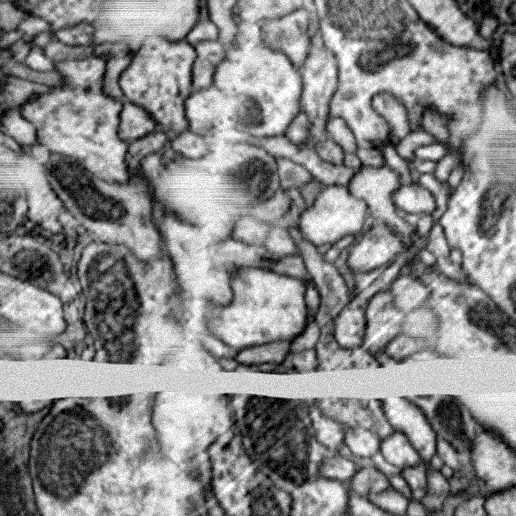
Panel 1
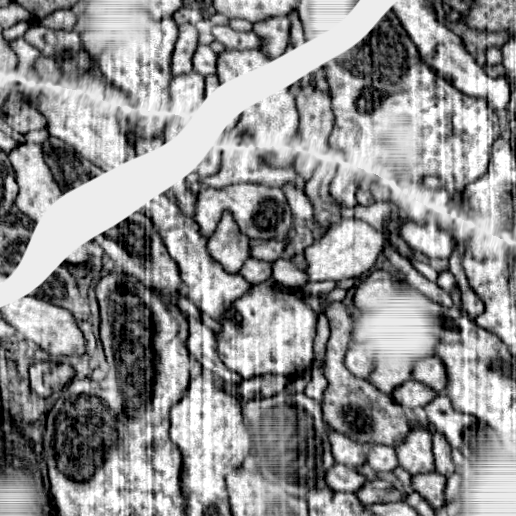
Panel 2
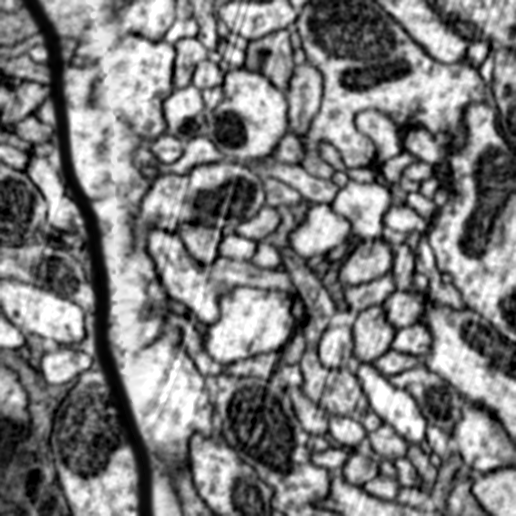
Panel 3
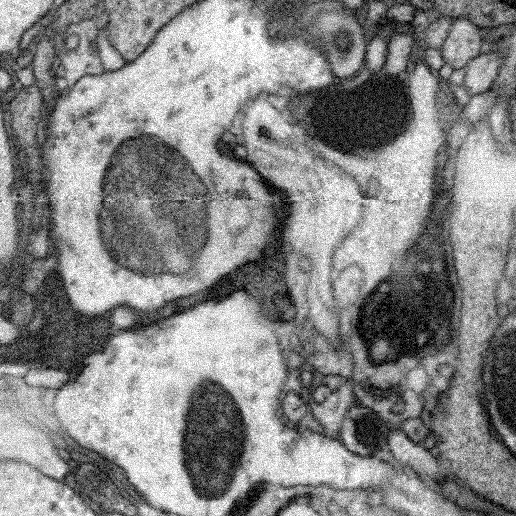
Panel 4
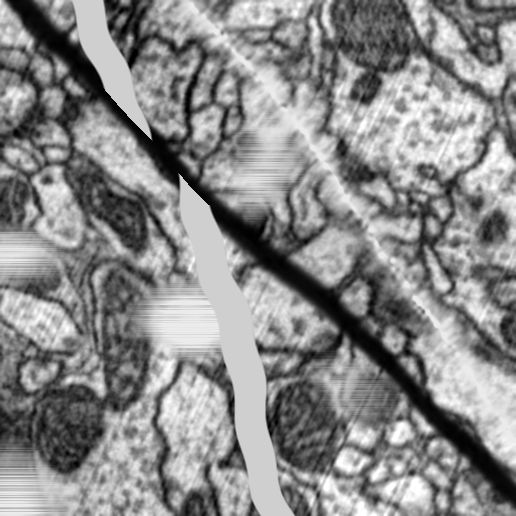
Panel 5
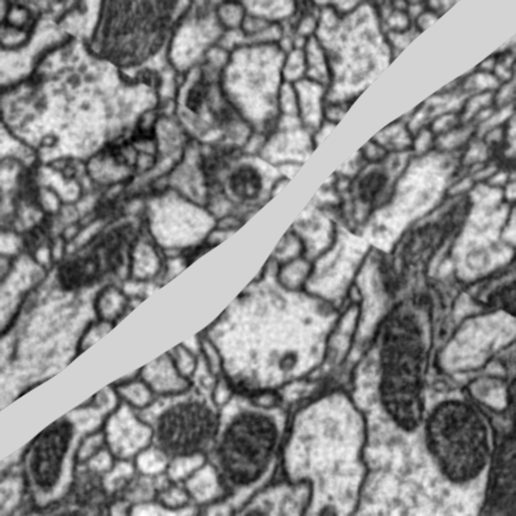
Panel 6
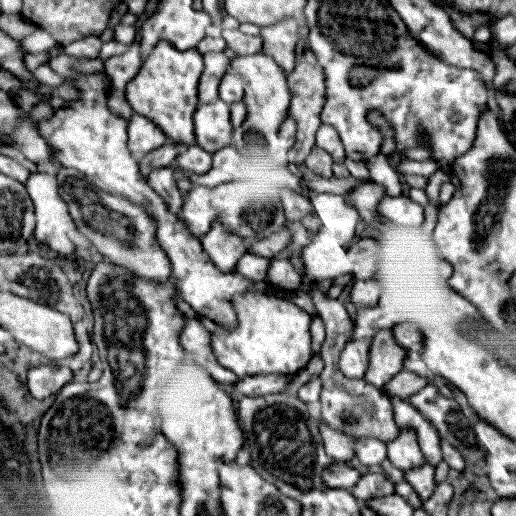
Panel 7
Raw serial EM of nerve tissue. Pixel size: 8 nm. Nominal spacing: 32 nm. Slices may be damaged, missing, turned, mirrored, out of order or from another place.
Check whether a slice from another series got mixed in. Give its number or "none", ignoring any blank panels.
4

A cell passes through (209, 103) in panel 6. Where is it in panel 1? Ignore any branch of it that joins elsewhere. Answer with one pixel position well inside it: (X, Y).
(298, 133)

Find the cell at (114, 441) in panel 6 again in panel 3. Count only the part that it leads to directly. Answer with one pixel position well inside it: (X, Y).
(385, 441)

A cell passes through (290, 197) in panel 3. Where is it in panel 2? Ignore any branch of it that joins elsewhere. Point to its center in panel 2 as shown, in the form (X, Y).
(301, 207)

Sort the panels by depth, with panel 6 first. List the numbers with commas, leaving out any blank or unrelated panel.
6, 5, 2, 7, 1, 3

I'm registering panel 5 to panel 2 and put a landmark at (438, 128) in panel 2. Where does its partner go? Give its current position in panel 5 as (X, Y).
(433, 115)

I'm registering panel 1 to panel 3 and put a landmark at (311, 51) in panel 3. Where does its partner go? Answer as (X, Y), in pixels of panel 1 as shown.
(330, 31)

